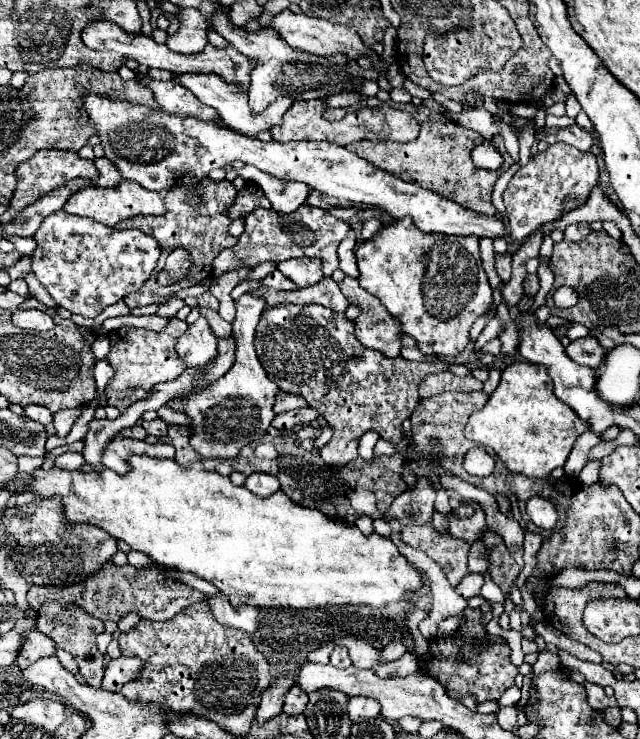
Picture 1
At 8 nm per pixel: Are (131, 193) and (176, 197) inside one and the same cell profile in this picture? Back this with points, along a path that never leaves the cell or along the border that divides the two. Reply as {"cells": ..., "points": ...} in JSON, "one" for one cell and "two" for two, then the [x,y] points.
{"cells":"two","points":[[115,227],[121,220],[131,219],[132,217],[137,217],[140,215],[163,215],[166,212],[164,199]]}

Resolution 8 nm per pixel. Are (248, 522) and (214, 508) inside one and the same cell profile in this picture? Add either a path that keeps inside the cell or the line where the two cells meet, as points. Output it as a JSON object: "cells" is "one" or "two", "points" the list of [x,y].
{"cells":"one","points":[[231,511]]}

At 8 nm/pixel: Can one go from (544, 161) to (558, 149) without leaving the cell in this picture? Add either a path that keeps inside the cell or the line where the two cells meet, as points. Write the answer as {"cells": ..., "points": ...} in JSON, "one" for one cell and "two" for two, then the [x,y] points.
{"cells":"one","points":[[546,162],[548,153]]}

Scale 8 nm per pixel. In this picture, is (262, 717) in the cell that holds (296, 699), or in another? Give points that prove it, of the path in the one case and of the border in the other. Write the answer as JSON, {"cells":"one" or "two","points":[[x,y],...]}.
{"cells":"two","points":[[283,711],[285,694],[288,692],[288,689],[291,688],[292,685],[296,685]]}

